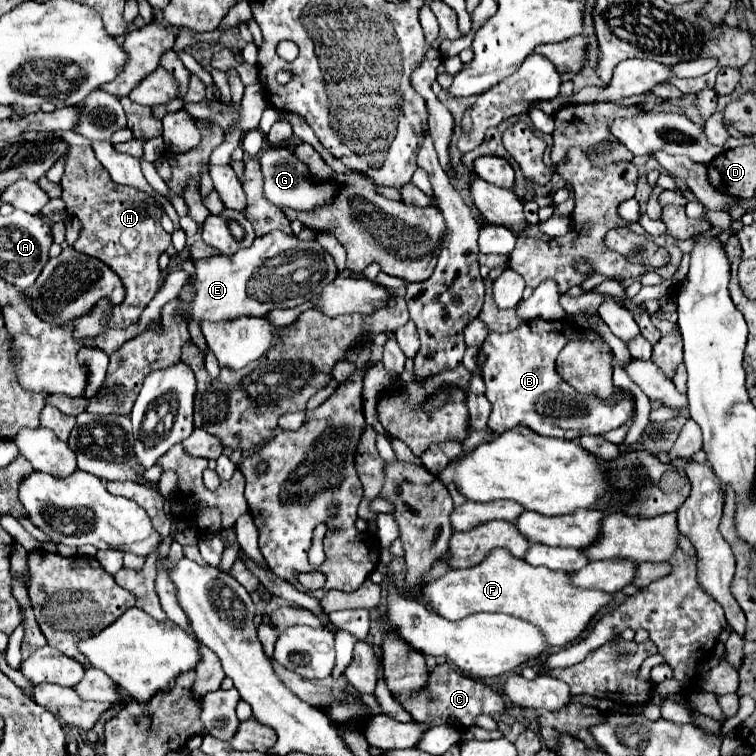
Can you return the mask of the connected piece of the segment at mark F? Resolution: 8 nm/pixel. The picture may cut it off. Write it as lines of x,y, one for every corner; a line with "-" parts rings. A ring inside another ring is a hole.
494,549
482,563
468,569
450,569
444,577
424,585
424,595
448,621
460,621
474,613
506,613
526,619
544,631
550,645
566,647
588,627
590,619
610,605
612,595
596,589
572,587
570,573
534,567
504,549

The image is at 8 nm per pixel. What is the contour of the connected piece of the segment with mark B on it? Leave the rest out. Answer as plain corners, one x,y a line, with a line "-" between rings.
534,319
532,323
524,323
516,331
502,335
490,333
486,337
482,349
488,359
482,377
486,383
486,397
492,403
492,417
488,425
494,433
500,435
516,425
526,425
540,435
578,439
588,433
602,435
630,421
634,413
632,399
624,399
624,395
614,395
612,399
604,401
596,395
578,393
560,379
554,369
554,361
558,351
570,339
566,331
572,331
572,337
586,339
586,335
576,325
564,319

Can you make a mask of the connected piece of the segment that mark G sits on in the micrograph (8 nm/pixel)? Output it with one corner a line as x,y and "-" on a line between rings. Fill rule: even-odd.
270,147
270,149
262,151
258,157
260,157
262,173
264,173
264,193
266,193
268,201
272,201
276,207
292,207
296,211
312,211
314,205
330,203
340,189
340,185
332,179
328,179
324,183
310,181
306,165
302,161
298,161
288,147

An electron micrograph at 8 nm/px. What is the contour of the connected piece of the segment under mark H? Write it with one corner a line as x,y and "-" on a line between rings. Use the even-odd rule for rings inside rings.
92,145
70,147
60,185
68,215
76,215
82,221
82,233
74,249
106,263
124,283
126,297
112,309
112,327
124,329
136,325
142,309
156,295
160,275
158,257
170,245
170,233
158,221
160,211
156,213
156,201
142,191
114,183
96,158

